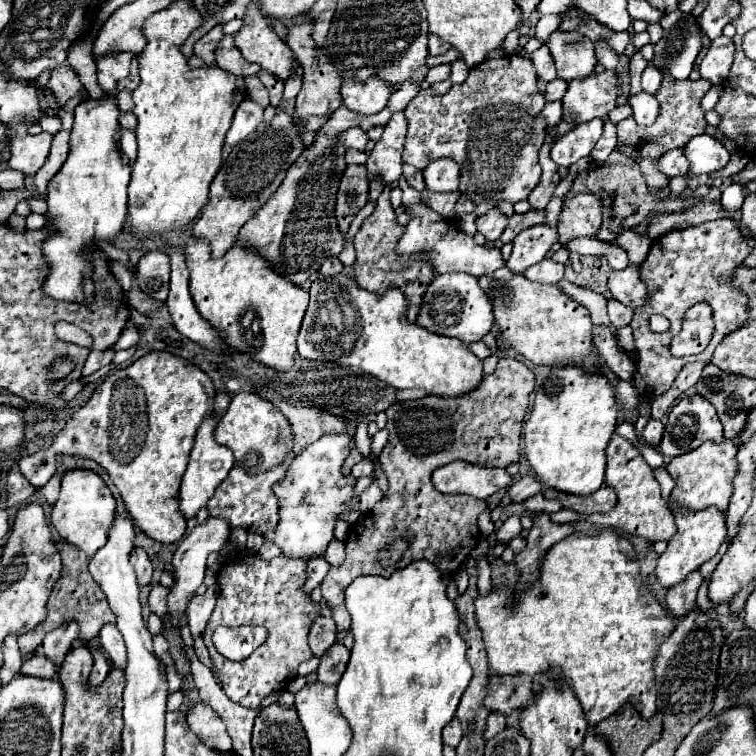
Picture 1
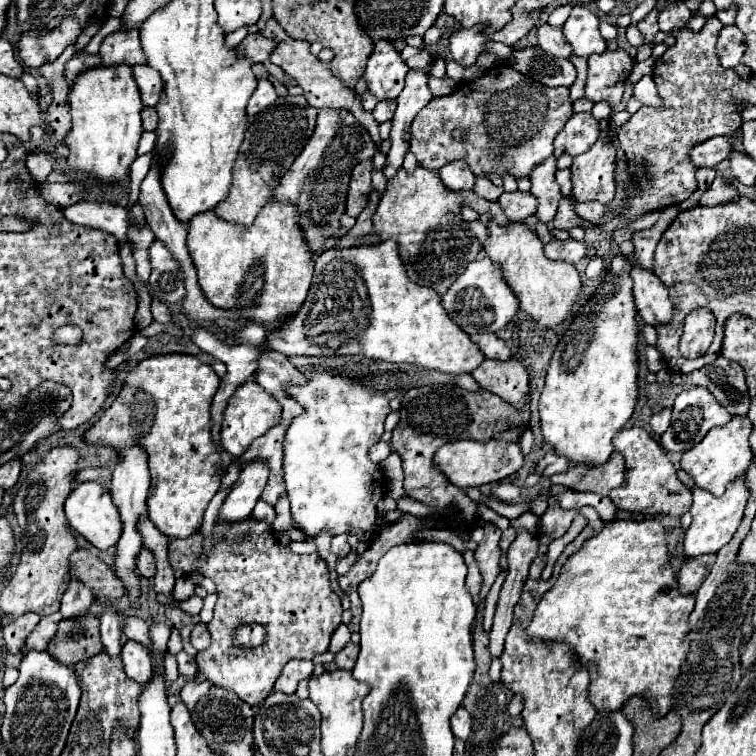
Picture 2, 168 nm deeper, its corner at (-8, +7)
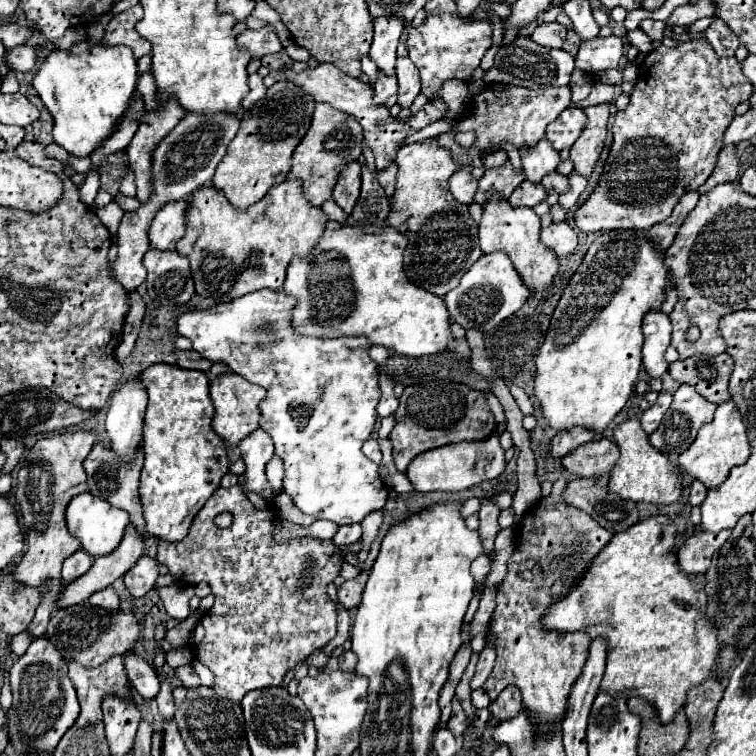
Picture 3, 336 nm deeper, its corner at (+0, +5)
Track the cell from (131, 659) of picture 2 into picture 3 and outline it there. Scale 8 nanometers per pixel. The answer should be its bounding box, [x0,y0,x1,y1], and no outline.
[125,655,159,699]

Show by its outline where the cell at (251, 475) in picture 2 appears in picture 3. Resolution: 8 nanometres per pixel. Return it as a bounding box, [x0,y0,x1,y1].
[239,427,273,499]

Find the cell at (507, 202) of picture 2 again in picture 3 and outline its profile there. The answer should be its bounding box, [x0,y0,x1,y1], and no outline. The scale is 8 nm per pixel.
[509,183,547,207]

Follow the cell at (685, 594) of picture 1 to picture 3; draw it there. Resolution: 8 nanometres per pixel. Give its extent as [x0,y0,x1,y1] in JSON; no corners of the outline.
[679,531,729,573]

